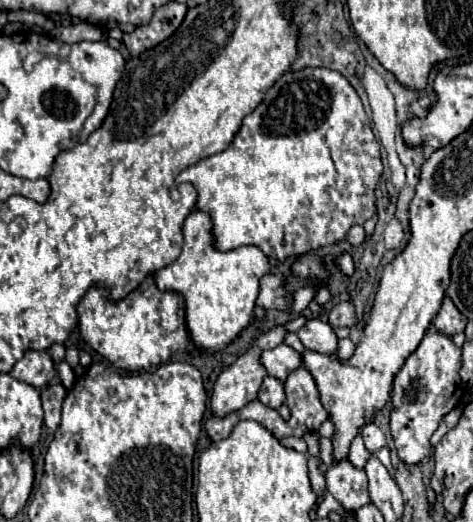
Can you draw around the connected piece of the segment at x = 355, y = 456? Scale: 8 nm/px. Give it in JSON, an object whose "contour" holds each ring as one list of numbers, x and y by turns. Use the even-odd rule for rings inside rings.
{"contour":[[358,435,358,437,352,441,352,445,350,445,350,455,348,455,348,459,350,459,350,463,354,463,354,467,364,467,366,461,368,461,368,457,370,457,370,453,366,451,366,447,364,447,364,443,362,443,362,437]]}

